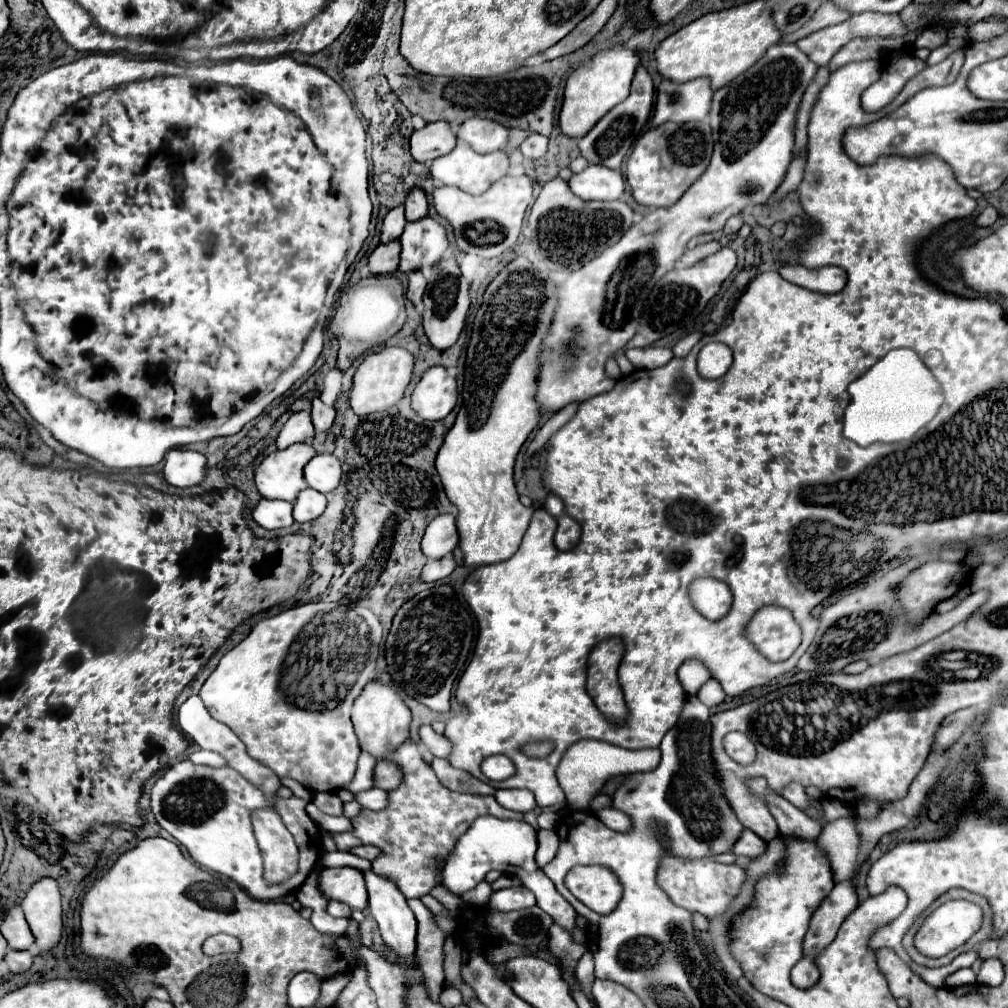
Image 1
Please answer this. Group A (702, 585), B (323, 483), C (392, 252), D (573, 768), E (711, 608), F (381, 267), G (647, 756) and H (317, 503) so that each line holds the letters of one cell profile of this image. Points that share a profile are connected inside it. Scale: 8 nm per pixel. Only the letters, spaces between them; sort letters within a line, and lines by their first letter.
A E
B
C F
D G
H

